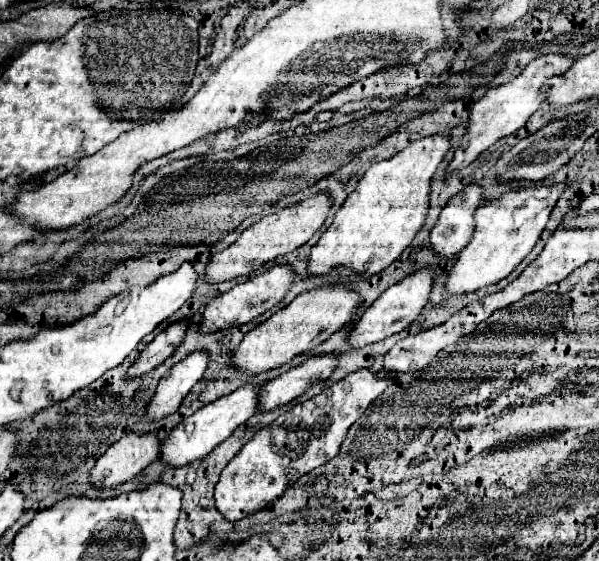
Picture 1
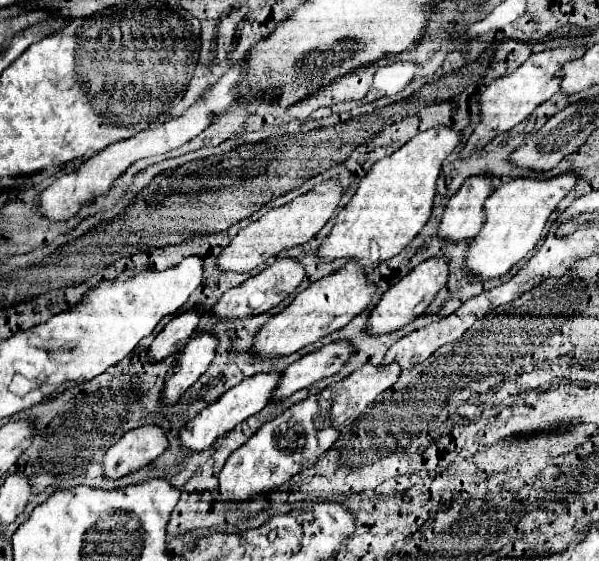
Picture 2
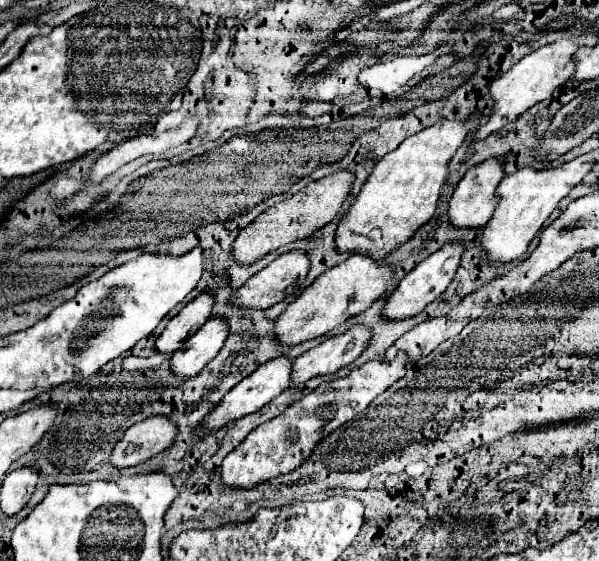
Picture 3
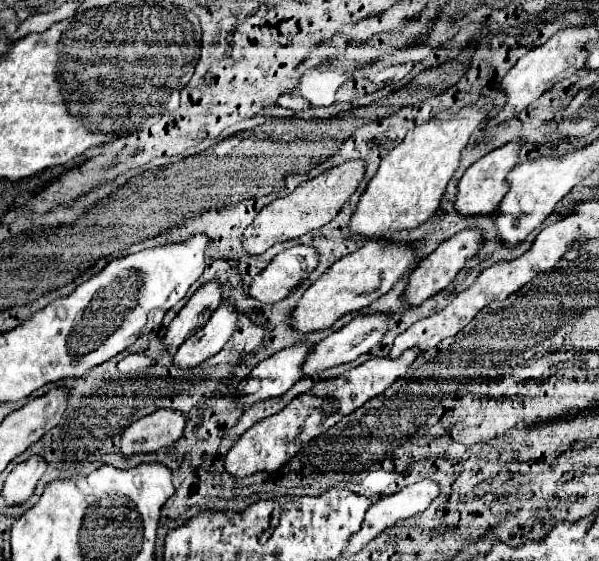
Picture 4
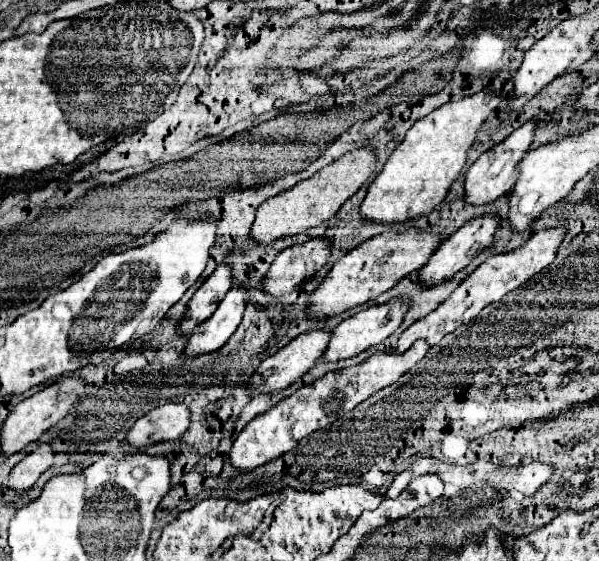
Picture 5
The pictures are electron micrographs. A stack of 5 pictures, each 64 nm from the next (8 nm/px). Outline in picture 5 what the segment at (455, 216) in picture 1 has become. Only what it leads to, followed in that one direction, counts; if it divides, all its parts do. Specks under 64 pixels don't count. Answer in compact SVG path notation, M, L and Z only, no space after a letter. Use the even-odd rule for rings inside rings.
M526 122L524 126L520 126L518 130L514 130L504 142L496 144L494 148L486 150L472 166L470 170L466 172L464 176L464 200L472 206L484 206L484 204L492 204L494 200L498 200L500 196L508 194L514 184L516 184L516 166L518 162L522 160L524 152L528 150L528 146L532 144L532 138L534 138L534 130L536 130L536 124L534 122Z

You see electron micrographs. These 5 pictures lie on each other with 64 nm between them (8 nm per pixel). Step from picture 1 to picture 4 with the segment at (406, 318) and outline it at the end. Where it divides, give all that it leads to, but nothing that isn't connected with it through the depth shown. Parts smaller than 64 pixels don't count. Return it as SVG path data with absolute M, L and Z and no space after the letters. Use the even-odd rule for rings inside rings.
M462 230L462 232L454 234L452 238L448 238L446 242L442 242L430 256L426 256L412 270L408 284L406 284L406 290L402 294L404 306L420 306L424 300L442 292L456 278L456 274L466 266L466 262L478 254L480 248L482 248L482 232L480 230Z

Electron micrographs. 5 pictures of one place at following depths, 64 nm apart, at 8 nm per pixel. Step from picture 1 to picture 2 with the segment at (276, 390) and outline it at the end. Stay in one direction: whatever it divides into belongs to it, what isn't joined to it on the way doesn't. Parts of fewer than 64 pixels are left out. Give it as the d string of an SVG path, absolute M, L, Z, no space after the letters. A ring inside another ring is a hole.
M336 342L336 344L322 346L320 350L312 354L302 356L298 362L290 364L284 370L276 390L270 396L270 402L282 402L294 392L336 374L344 366L344 362L350 358L350 352L352 352L352 346L348 342L346 344Z

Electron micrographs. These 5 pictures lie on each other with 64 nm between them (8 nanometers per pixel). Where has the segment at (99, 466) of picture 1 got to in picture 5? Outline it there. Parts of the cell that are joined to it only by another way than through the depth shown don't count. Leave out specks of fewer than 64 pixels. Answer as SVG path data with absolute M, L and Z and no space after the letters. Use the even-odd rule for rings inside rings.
M168 402L138 418L128 430L124 442L134 448L152 446L158 442L178 440L190 424L190 410L184 404Z

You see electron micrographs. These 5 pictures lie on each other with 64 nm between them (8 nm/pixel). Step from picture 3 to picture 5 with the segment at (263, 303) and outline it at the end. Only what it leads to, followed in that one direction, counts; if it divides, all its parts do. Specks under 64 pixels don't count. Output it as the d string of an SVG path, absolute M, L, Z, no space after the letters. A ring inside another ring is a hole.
M316 238L282 250L272 262L260 286L262 292L278 298L290 294L298 284L314 276L330 256L330 242Z

